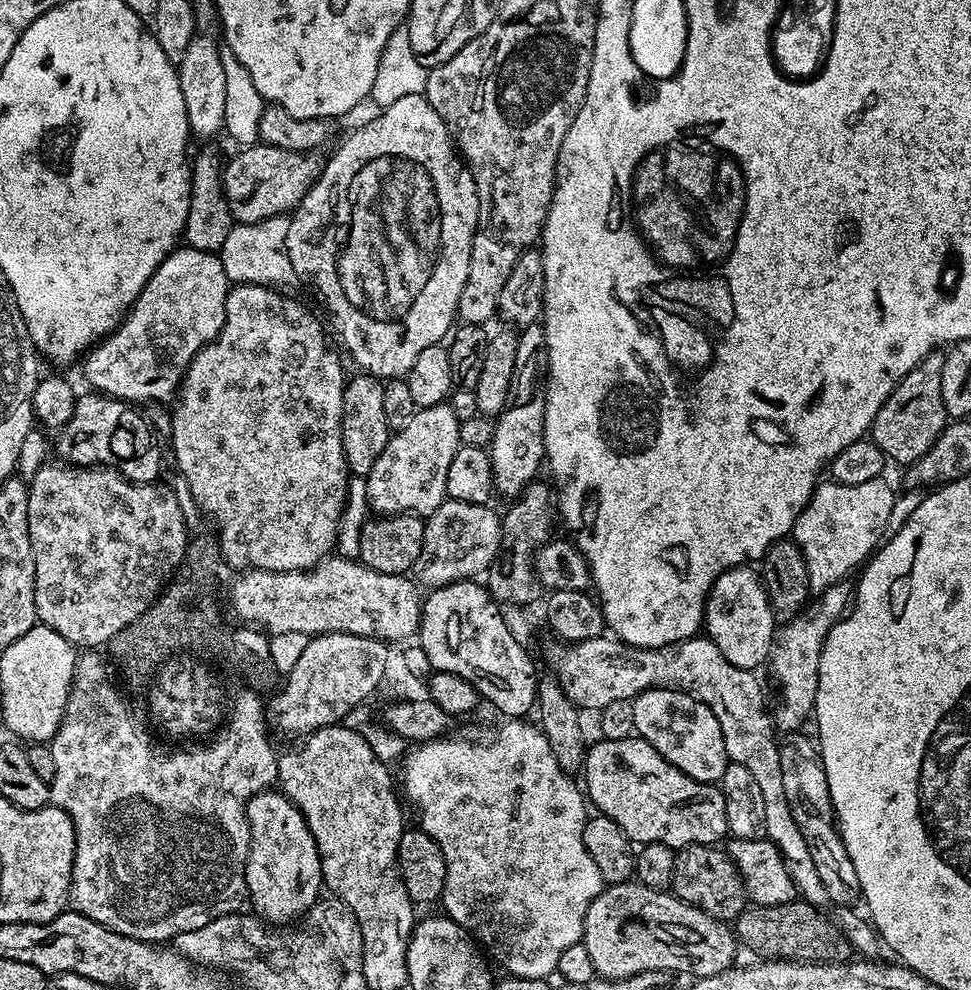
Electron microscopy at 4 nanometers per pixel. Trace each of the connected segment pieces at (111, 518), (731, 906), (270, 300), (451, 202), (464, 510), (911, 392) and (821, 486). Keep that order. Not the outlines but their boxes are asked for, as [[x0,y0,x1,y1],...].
[[28,463,190,650],[670,844,748,924],[172,283,350,572],[284,95,478,382],[411,498,502,589],[870,350,950,466],[790,478,897,594]]

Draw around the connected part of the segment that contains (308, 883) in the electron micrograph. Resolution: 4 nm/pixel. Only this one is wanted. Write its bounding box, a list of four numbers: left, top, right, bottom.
[246,790,322,926]

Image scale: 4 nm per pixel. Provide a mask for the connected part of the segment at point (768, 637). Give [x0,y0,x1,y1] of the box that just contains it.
[704,566,778,670]

